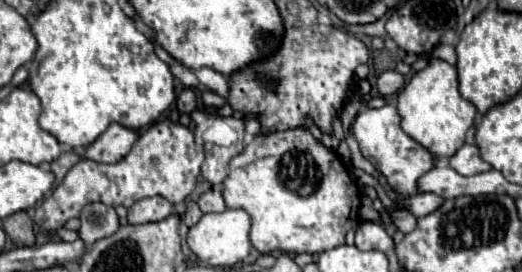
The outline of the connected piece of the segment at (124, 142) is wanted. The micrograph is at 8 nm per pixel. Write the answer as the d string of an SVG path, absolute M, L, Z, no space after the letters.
M111 123L109 129L93 145L85 149L83 157L99 161L99 163L117 163L131 151L137 139L139 139L137 129L129 129L119 123Z

